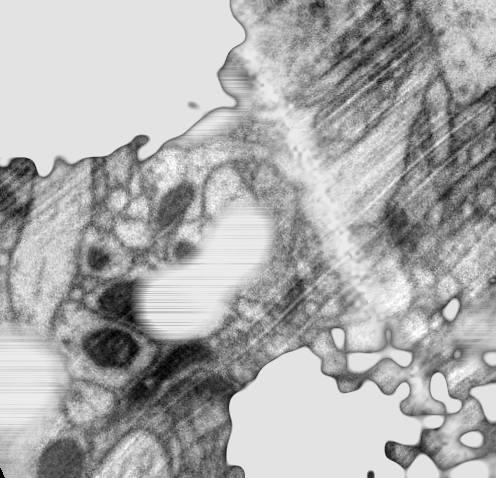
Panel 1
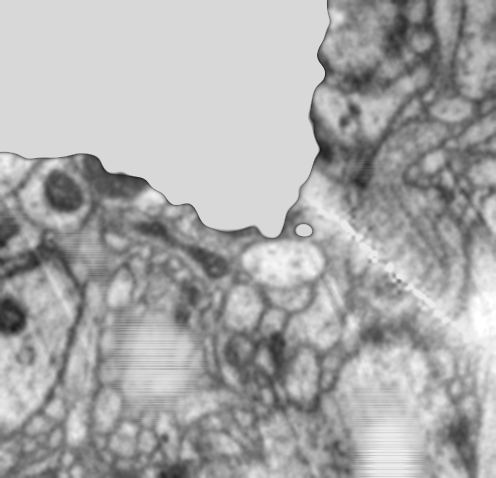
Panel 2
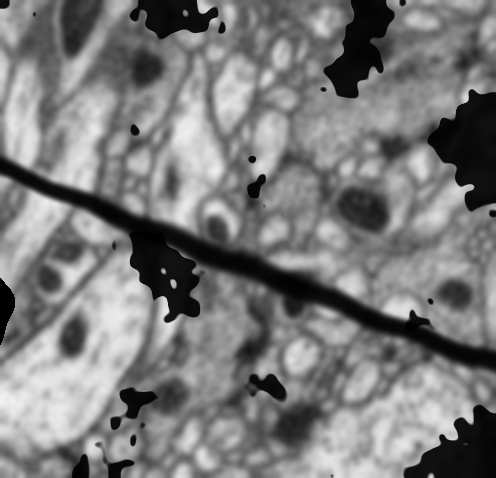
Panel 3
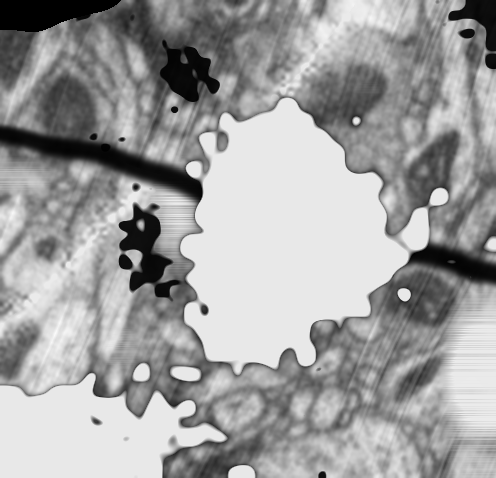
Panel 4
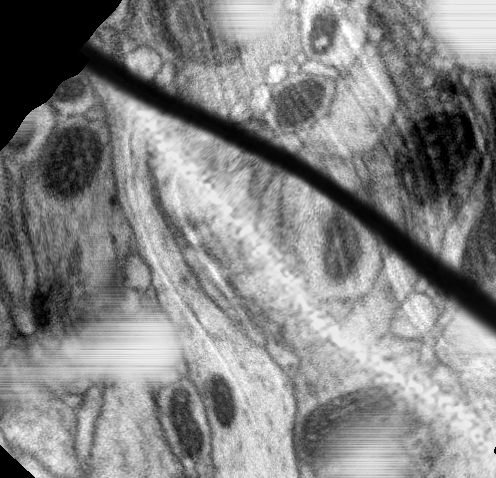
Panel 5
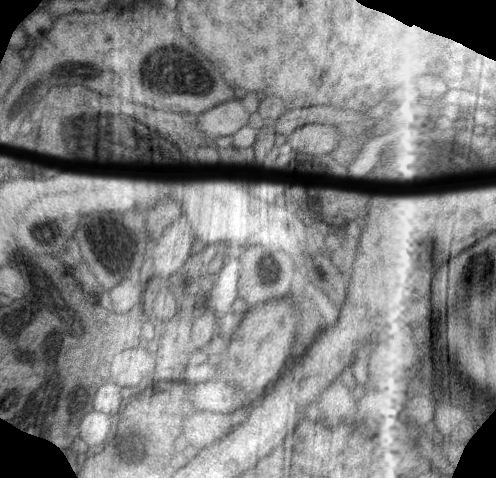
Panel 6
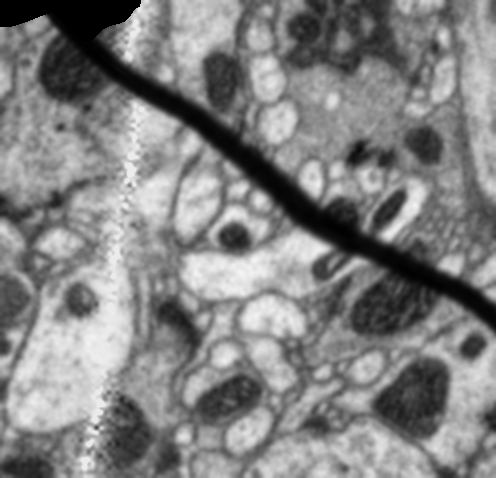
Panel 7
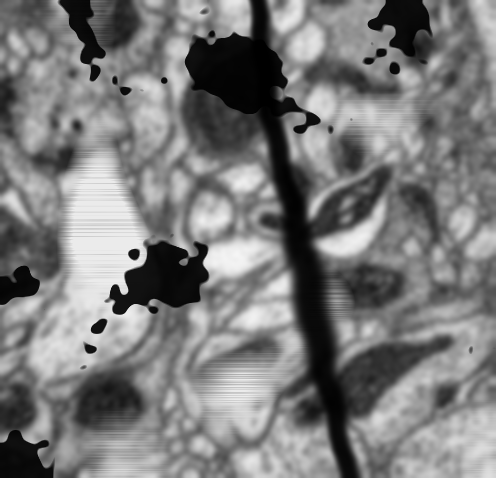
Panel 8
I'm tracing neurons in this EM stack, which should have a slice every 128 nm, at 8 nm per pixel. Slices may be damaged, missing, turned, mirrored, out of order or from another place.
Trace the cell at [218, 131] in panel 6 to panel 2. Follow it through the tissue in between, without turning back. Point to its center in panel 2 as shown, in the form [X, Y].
[302, 379]

